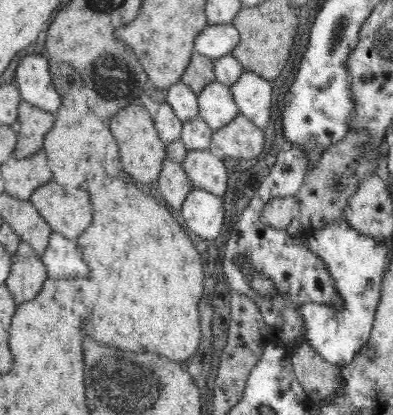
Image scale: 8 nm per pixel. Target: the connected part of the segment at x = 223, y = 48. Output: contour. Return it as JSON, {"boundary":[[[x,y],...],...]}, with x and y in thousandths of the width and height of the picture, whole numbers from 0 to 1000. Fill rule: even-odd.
{"boundary":[[[590,55],[529,58],[499,87],[491,118],[499,128],[517,130],[550,145],[580,130],[590,133],[590,116],[611,101],[611,80]]]}

